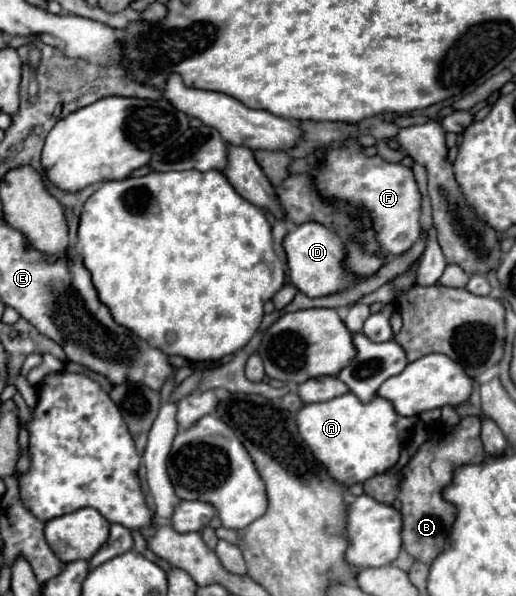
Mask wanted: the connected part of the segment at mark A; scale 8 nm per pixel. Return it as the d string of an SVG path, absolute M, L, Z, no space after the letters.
M346 393L324 403L304 405L296 415L296 425L300 429L300 435L312 449L314 457L328 469L330 477L334 477L338 483L344 483L348 487L354 483L364 483L366 479L394 467L398 463L402 443L410 437L416 421L418 417L398 415L394 405L384 397L374 397L370 403L362 403L354 393Z

